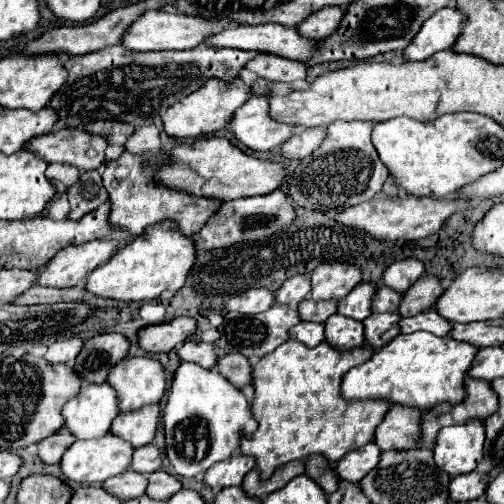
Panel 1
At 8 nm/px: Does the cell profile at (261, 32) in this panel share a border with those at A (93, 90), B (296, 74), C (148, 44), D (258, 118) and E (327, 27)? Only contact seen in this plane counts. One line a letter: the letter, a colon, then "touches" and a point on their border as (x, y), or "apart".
A: touches (231, 47)
B: touches (281, 56)
C: touches (219, 31)
D: apart
E: touches (302, 35)

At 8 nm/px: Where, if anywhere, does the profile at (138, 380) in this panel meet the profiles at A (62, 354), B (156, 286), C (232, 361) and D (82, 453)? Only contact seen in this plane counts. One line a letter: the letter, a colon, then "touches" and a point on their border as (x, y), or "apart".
A: apart
B: apart
C: apart
D: apart

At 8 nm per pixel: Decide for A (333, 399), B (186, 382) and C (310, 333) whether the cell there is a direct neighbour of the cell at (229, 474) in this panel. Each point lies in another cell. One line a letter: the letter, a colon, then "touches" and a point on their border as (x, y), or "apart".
A: touches (250, 455)
B: touches (220, 461)
C: apart

